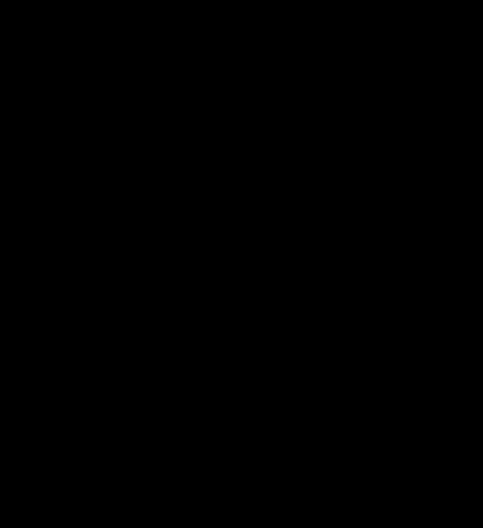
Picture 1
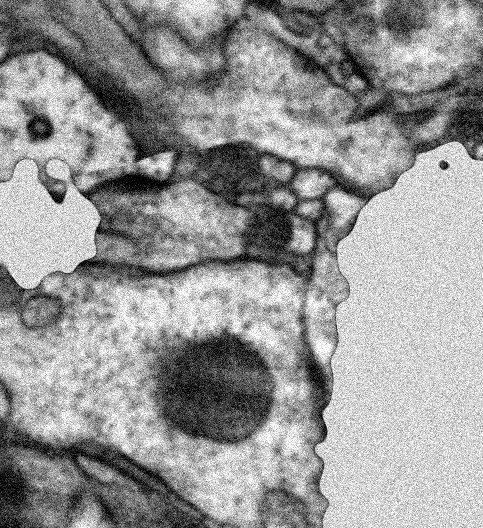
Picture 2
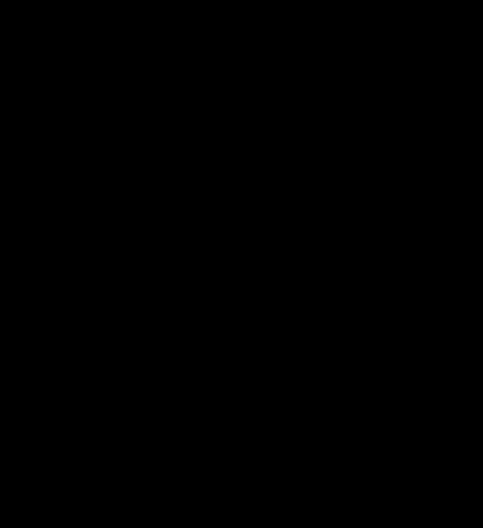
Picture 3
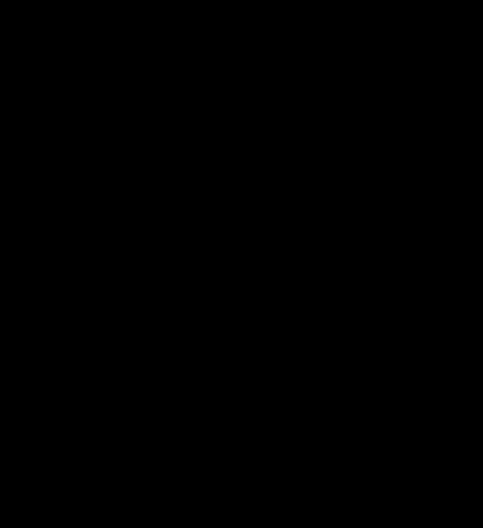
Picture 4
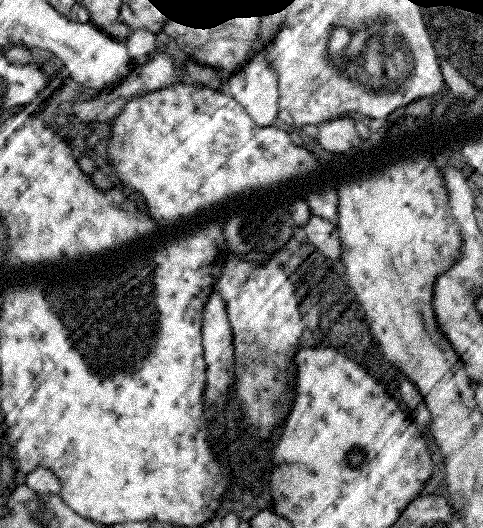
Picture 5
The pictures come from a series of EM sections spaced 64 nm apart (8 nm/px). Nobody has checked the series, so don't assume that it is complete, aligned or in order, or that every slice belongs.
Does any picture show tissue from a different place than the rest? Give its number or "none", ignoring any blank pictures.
none

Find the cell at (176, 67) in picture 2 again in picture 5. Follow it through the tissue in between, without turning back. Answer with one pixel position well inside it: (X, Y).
(454, 301)

